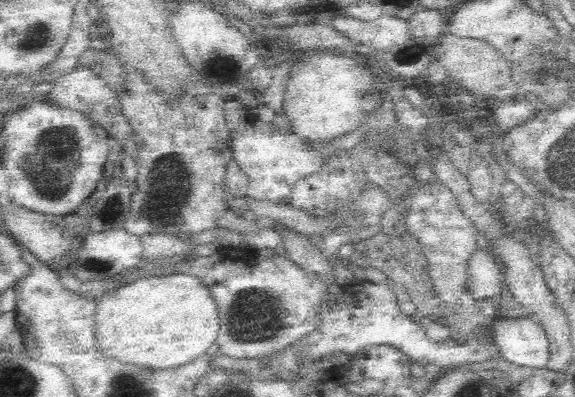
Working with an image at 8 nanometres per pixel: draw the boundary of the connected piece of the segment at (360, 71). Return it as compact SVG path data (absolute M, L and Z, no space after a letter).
M332 53L298 55L284 94L282 114L288 119L290 132L305 141L327 143L341 137L347 129L361 127L361 117L381 105L382 94L373 85L375 75L351 57Z

